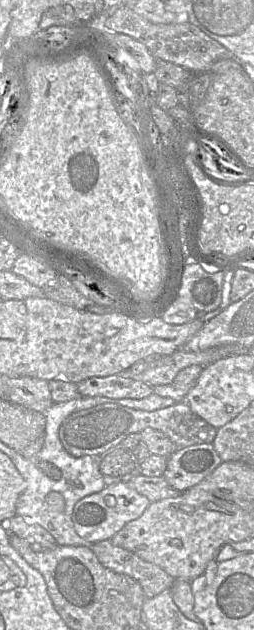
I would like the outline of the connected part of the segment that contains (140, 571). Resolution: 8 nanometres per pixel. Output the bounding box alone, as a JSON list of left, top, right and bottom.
[92,540,175,599]

